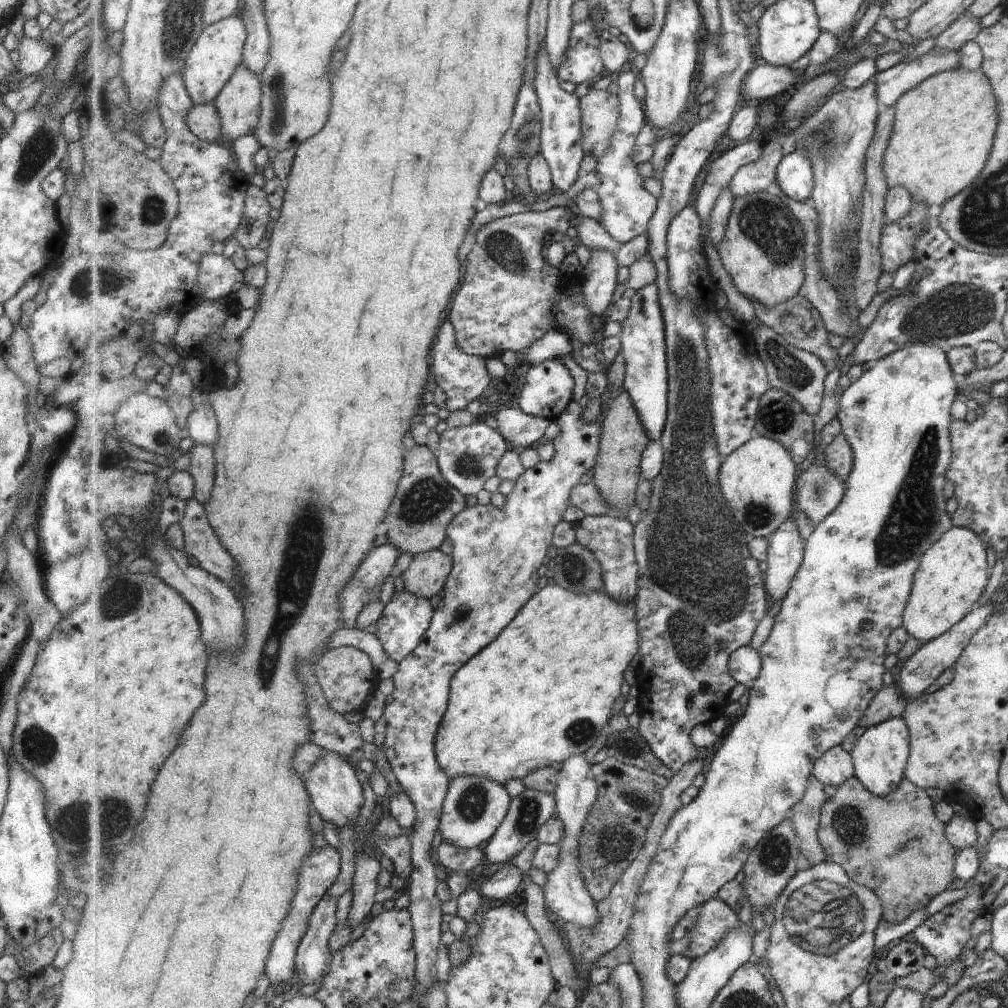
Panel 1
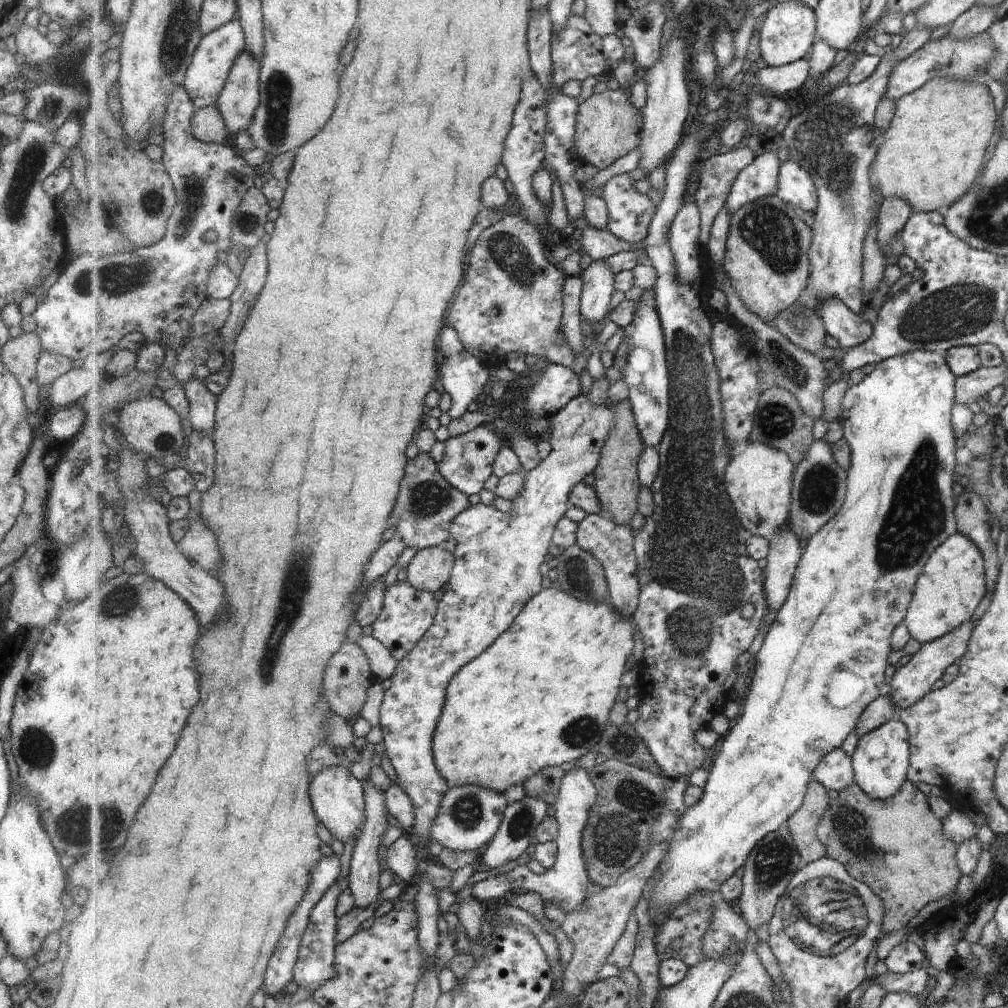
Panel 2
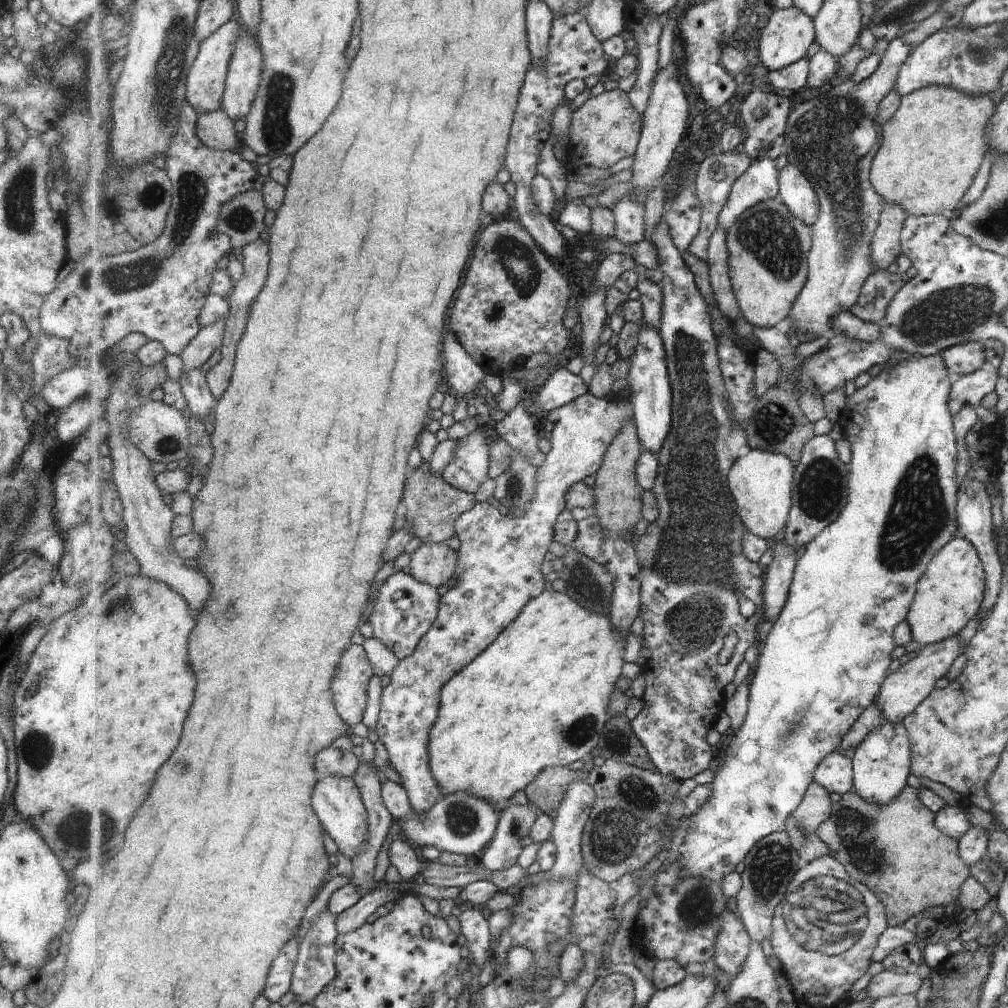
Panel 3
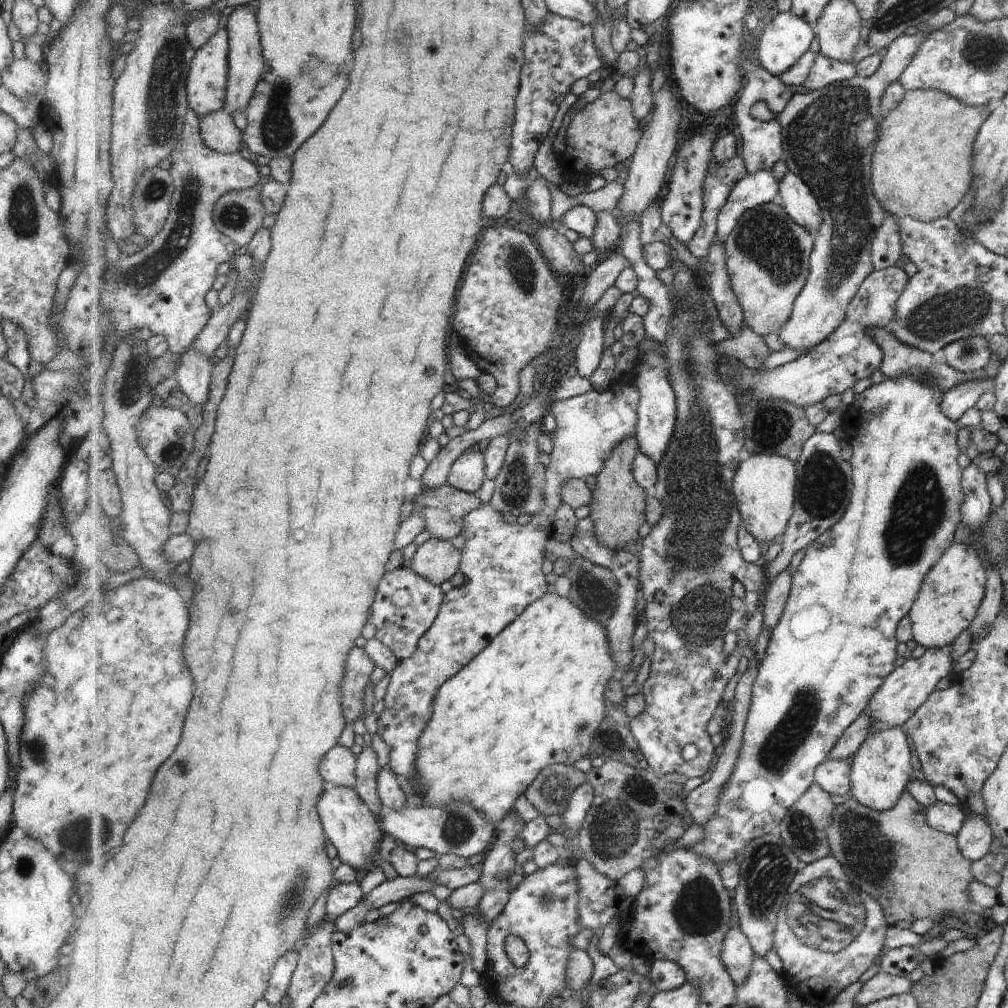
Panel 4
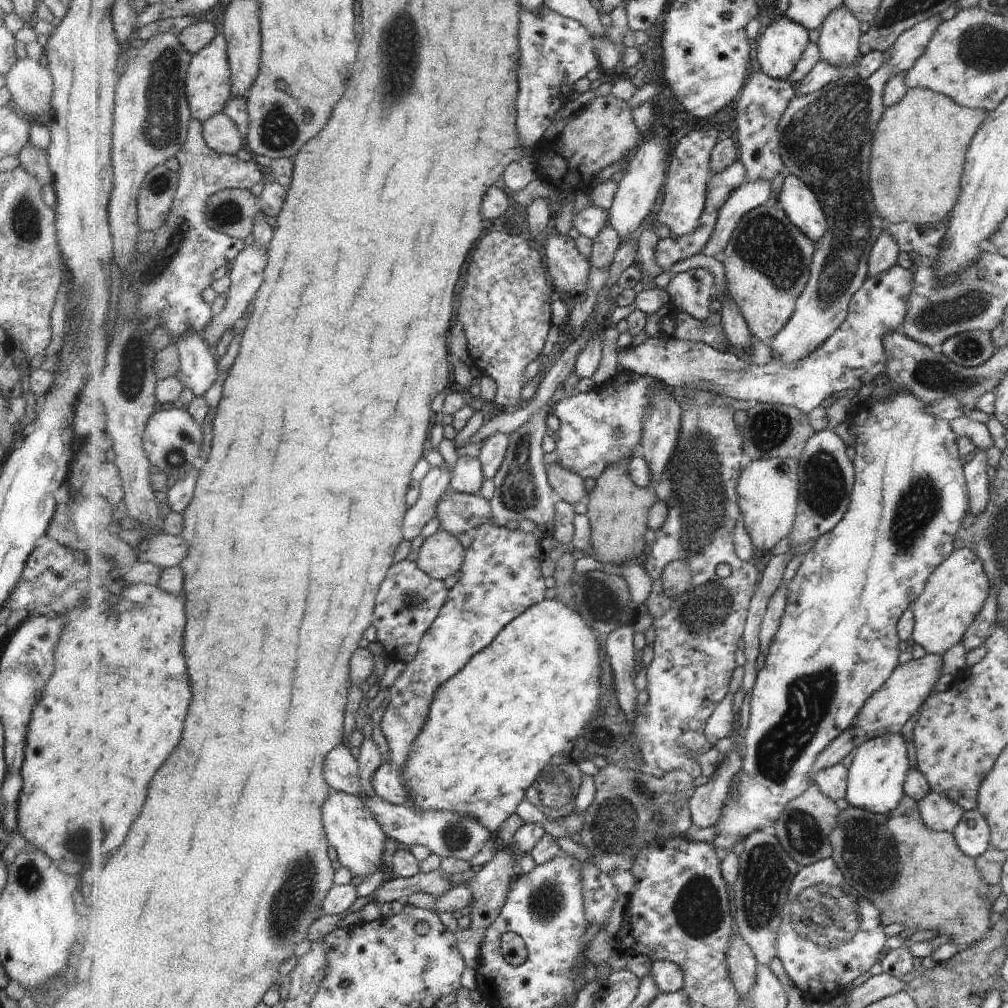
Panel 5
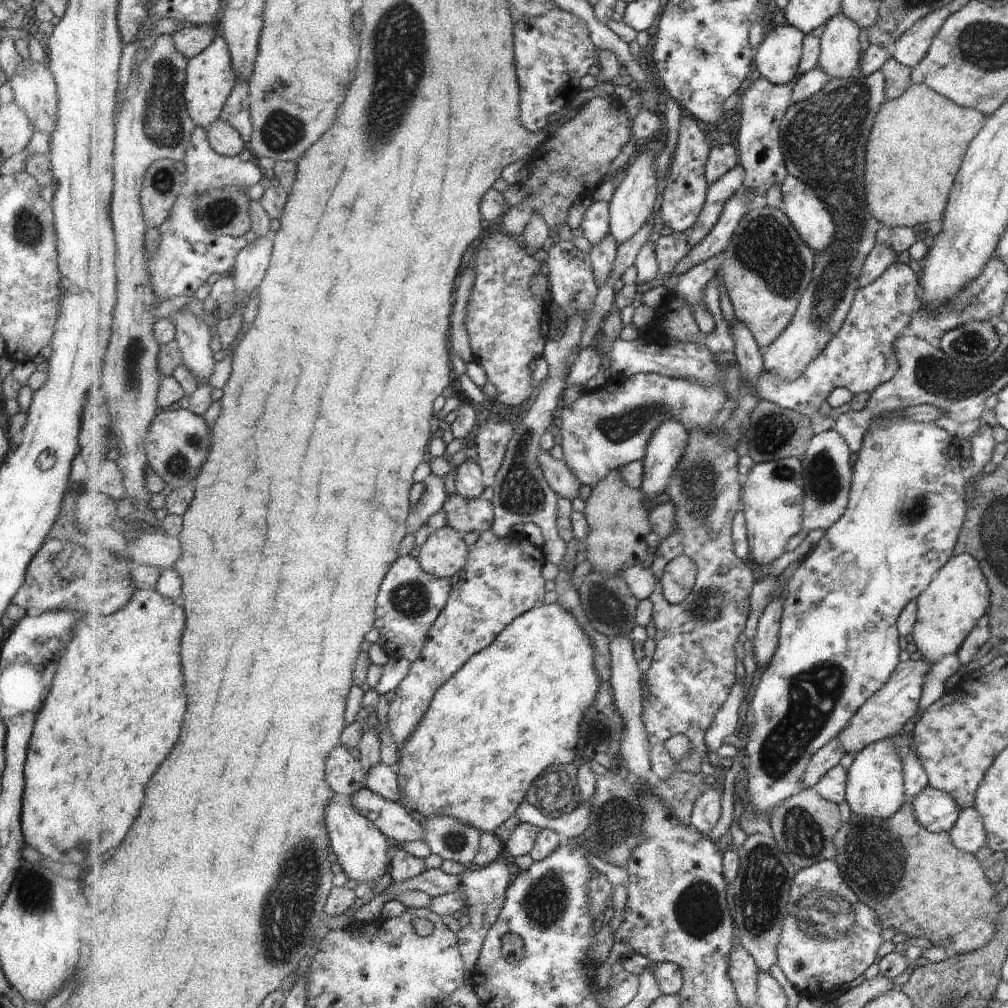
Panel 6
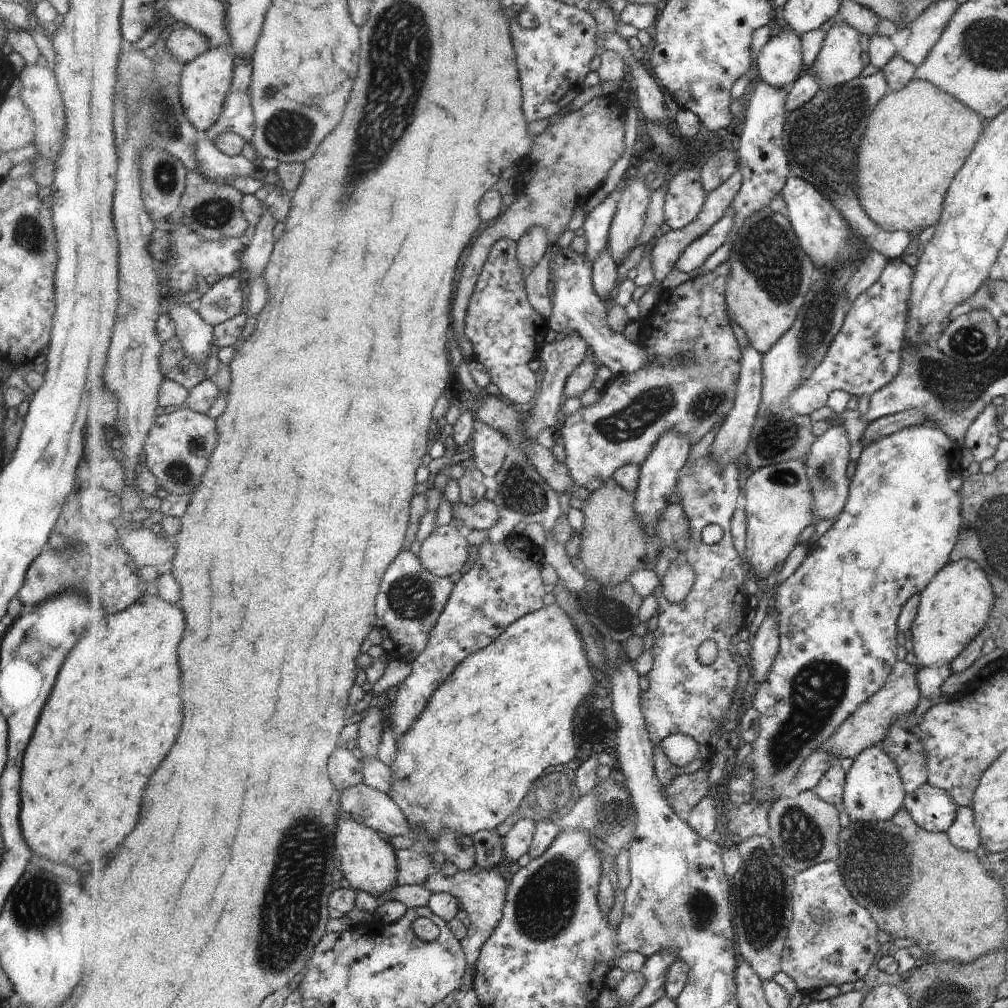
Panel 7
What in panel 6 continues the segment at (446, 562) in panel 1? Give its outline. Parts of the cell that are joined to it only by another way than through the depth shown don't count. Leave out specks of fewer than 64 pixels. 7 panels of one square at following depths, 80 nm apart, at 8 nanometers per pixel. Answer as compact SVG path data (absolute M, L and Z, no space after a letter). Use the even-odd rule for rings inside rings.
M447 524L428 536L417 559L425 572L441 579L449 579L464 569L470 551L462 534Z

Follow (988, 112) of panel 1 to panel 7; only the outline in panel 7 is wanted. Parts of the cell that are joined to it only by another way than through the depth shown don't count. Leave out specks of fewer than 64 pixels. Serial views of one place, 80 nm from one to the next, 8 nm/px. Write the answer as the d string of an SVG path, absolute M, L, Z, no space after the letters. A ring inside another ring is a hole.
M917 78L911 79L902 89L885 93L881 100L874 106L873 112L869 117L866 133L862 138L861 154L858 158L858 183L857 183L857 196L860 200L860 205L865 209L865 212L875 221L878 226L881 226L883 231L904 231L911 235L916 235L928 226L934 226L937 219L940 218L940 210L944 202L944 194L948 189L951 179L955 176L956 172L961 168L964 160L969 156L971 149L978 141L978 136L982 131L982 119L980 116L949 96L945 91L938 89L933 83L926 80Z

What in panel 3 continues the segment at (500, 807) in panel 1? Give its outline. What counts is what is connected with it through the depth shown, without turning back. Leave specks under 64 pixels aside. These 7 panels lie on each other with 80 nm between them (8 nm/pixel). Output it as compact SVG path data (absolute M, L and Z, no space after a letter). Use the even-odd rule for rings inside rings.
M456 792L444 796L436 806L419 817L415 810L404 819L395 819L400 832L409 842L417 846L434 846L441 852L458 855L477 855L491 846L500 823L501 811L486 800L468 792Z

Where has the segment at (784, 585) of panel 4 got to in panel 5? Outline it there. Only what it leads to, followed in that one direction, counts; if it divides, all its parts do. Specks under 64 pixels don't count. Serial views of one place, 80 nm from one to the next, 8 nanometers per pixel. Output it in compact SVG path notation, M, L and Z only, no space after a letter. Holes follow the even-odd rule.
M781 586L780 589L771 597L768 604L768 611L763 617L760 630L760 651L768 655L769 649L773 644L775 635L779 630L786 606L788 603L788 587Z

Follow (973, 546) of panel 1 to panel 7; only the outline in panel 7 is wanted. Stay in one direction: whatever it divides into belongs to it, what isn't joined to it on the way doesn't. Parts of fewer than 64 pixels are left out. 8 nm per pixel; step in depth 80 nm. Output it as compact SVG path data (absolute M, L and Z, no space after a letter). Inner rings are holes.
M960 559L953 563L947 563L941 571L938 571L919 595L918 608L915 619L908 629L911 634L913 655L917 657L920 667L933 667L936 664L951 663L969 645L969 642L980 631L985 630L988 622L994 597L987 578L982 574L981 568L976 563L966 559Z

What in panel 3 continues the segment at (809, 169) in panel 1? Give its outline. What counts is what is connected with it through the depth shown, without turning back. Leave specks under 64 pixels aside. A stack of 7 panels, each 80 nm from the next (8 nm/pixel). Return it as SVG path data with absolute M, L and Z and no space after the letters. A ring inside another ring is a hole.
M787 165L780 172L780 199L809 226L814 226L820 218L819 197L809 179L795 166Z

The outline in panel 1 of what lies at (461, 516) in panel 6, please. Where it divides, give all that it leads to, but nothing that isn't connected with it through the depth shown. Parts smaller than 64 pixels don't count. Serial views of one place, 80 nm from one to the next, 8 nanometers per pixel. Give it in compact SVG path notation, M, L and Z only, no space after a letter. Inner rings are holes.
M415 445L405 452L404 476L383 520L387 528L386 542L393 544L401 554L412 557L438 549L448 538L449 524L467 508L465 496L449 484L440 472L436 455L427 446Z

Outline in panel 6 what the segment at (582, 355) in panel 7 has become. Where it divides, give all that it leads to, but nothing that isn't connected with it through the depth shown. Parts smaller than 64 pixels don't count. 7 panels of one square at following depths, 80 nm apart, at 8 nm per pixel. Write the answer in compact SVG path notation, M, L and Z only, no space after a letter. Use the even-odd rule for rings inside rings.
M576 315L568 320L566 331L560 340L549 340L541 360L542 371L538 378L540 391L533 401L528 413L518 424L512 423L514 428L506 459L503 460L499 472L494 476L497 480L495 486L495 524L497 530L505 532L505 524L513 528L517 523L535 523L541 527L542 533L547 538L545 547L546 560L557 567L563 564L567 554L567 544L560 537L558 529L558 500L560 496L550 487L538 461L538 452L541 450L543 435L553 429L553 420L558 416L562 406L562 396L565 392L566 373L578 359L582 351L583 327L585 315Z

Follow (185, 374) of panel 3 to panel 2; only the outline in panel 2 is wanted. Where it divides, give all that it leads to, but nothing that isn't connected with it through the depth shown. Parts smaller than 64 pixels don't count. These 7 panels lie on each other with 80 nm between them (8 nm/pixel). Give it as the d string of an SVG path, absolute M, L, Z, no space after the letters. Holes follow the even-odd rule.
M193 378L189 380L183 389L189 400L190 419L187 423L188 429L194 429L195 432L201 432L209 438L215 434L217 396L212 394L205 386L203 380Z

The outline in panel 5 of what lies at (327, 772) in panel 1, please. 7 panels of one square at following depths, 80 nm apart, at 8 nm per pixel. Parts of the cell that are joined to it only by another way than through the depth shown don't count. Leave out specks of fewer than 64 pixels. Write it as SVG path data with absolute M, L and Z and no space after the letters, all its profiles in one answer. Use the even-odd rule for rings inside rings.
M332 790L321 812L324 812L323 828L327 840L335 850L340 866L347 869L353 877L367 878L375 872L381 872L381 866L384 864L385 840L388 836L371 811L363 804L361 796L349 796L343 791Z

